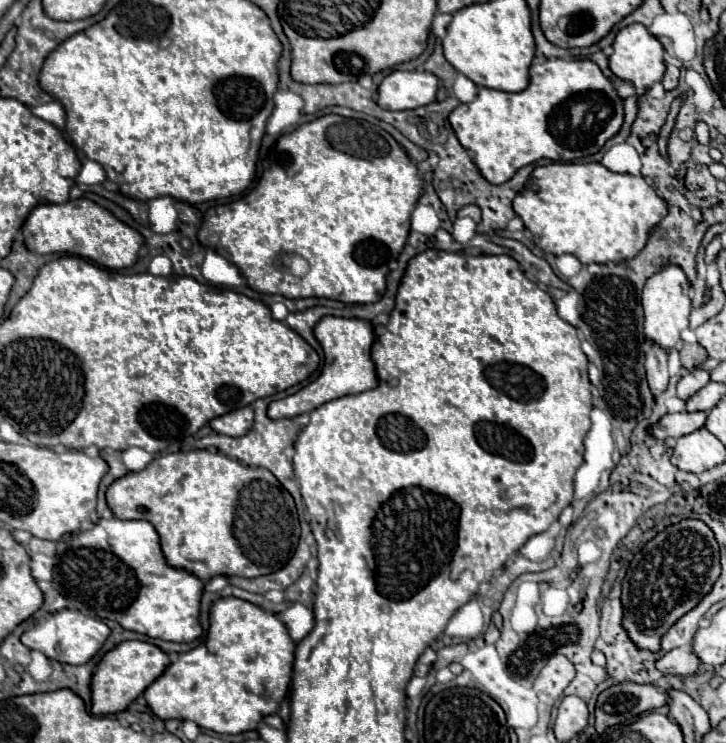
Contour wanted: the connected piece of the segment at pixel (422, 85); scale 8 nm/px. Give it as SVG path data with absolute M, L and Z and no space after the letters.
M404 72L388 74L378 88L378 104L386 110L412 110L436 100L438 78L430 72Z

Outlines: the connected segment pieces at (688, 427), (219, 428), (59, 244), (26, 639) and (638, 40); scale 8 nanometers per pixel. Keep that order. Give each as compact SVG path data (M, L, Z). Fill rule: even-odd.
M682 412L682 414L666 414L658 424L652 426L652 434L660 440L680 438L690 432L704 428L706 414L704 412Z
M244 406L244 408L238 408L234 412L214 418L210 422L210 428L218 434L238 438L238 436L244 436L252 428L252 424L254 424L254 412L250 406Z
M88 198L70 200L66 204L40 204L36 206L24 224L26 246L38 254L68 252L88 258L104 268L120 270L138 260L138 250L144 244L140 232L120 222L110 210L98 206Z
M60 610L50 620L22 634L22 644L30 650L40 650L50 660L60 664L86 664L90 658L98 654L104 640L110 636L110 628L104 621L92 616L84 616L80 610Z
M630 24L626 28L622 28L616 34L614 40L614 54L610 56L610 70L624 80L632 80L634 86L638 88L650 88L652 84L660 82L664 72L666 72L666 64L664 64L664 46L660 44L660 40L648 32L648 28L644 24Z

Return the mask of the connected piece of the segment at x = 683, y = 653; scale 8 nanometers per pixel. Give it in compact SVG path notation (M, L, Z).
M674 648L668 654L664 654L658 662L656 668L662 674L674 674L674 676L694 676L700 670L700 660L698 656L694 656L694 652L690 650L682 650L682 648Z

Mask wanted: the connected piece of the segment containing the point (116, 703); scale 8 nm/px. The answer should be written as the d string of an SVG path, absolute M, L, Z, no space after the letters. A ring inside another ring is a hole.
M132 640L110 650L92 676L92 714L118 714L126 710L166 668L170 660L158 646Z

